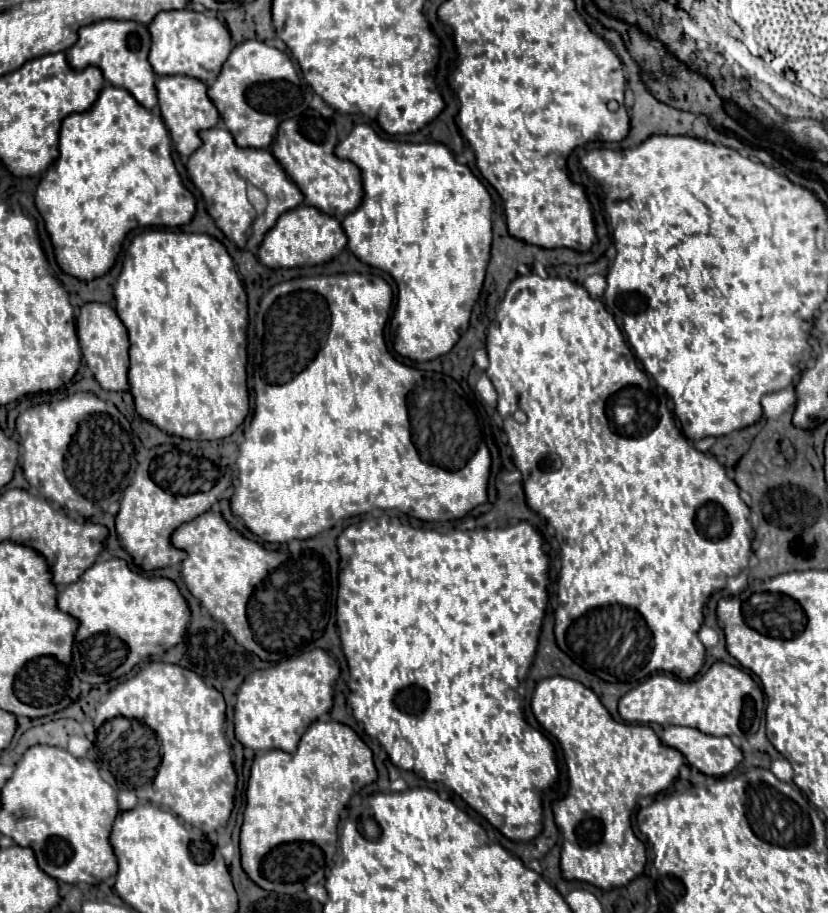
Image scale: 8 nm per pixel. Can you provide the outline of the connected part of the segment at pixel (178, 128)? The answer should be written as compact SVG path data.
M173 75L173 77L159 77L157 79L157 93L159 93L159 109L161 117L171 133L171 139L179 151L179 155L189 157L199 145L199 131L211 129L219 125L219 111L207 95L207 85L195 77L187 75Z

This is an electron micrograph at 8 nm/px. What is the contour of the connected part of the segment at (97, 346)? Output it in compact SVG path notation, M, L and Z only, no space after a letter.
M85 303L77 317L77 335L83 347L83 357L87 367L93 371L95 379L105 391L127 391L127 371L129 371L129 337L121 323L117 311L107 303Z

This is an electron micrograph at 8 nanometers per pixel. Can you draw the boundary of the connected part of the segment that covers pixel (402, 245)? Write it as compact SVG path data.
M357 125L349 137L337 145L335 155L353 161L363 175L363 205L349 213L343 221L343 229L349 237L349 249L363 263L387 271L399 289L397 307L391 319L395 331L395 351L413 361L431 361L445 355L467 331L471 309L483 287L491 251L493 207L487 187L467 165L457 163L453 153L443 143L391 141L383 139L369 125Z

